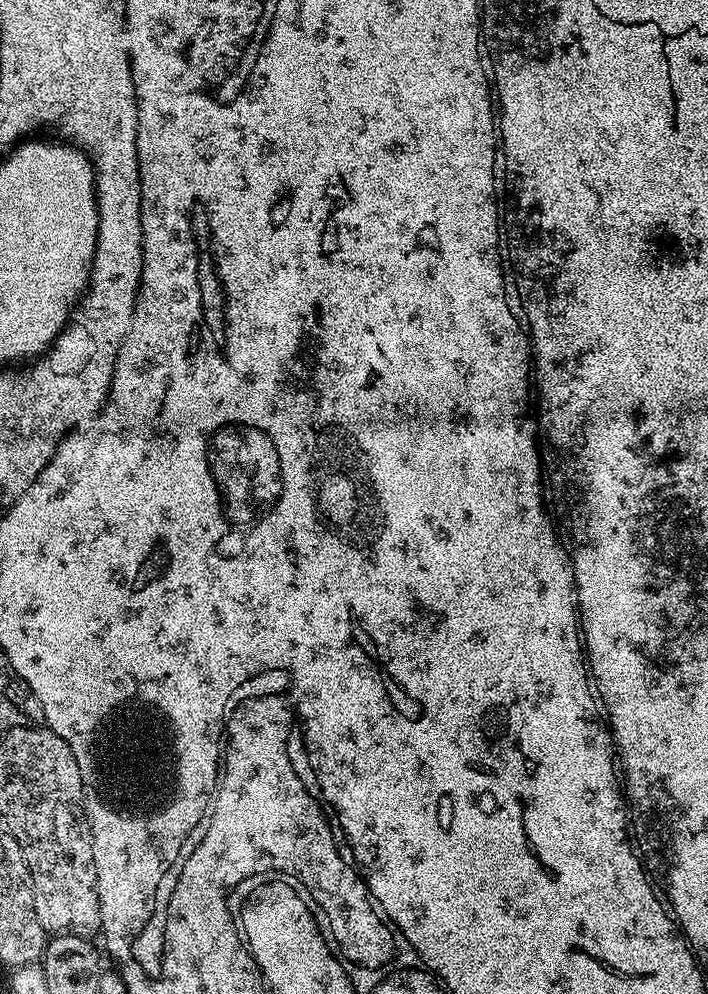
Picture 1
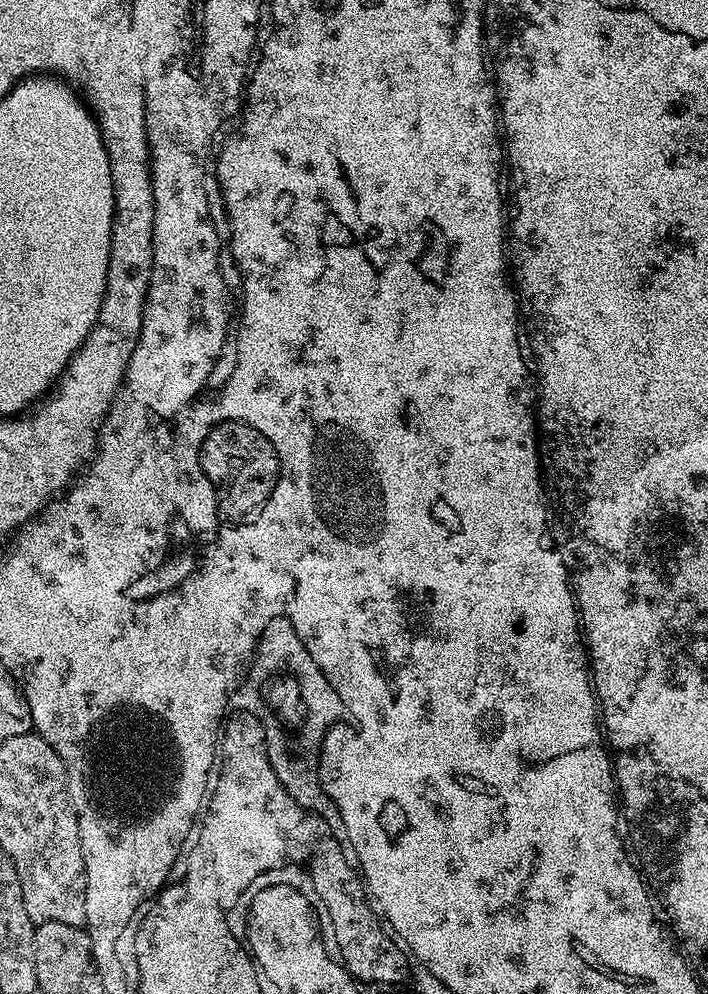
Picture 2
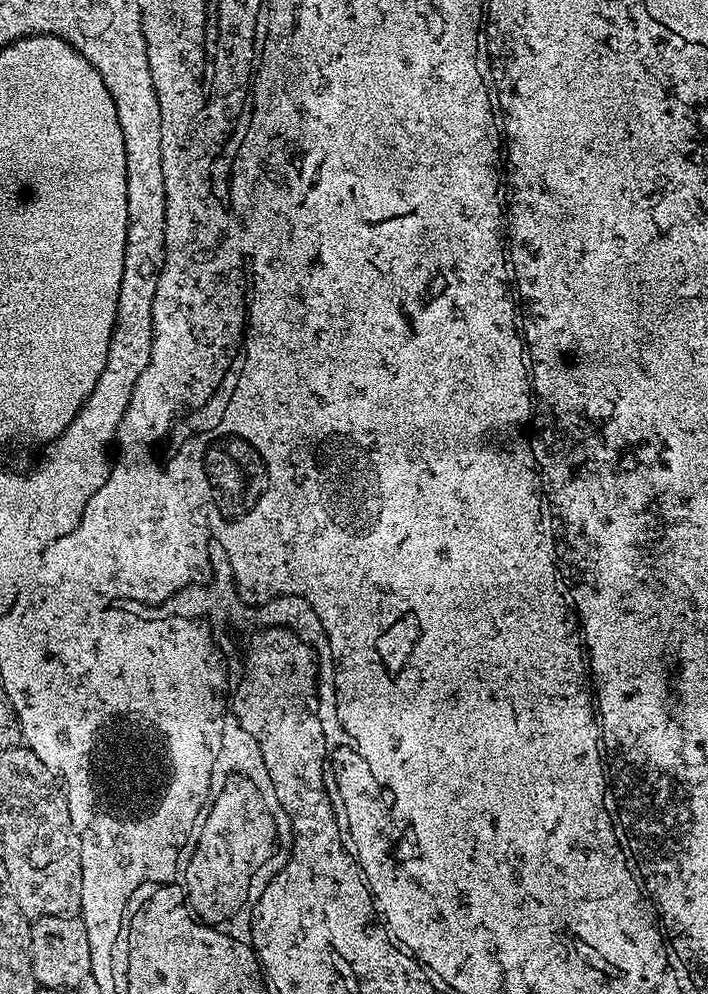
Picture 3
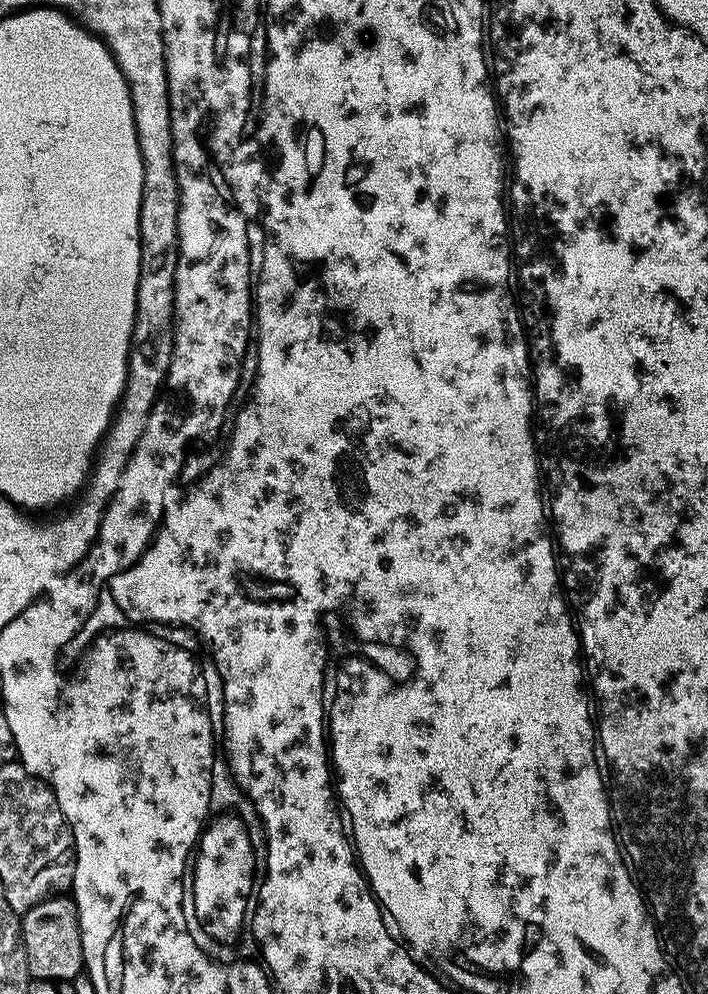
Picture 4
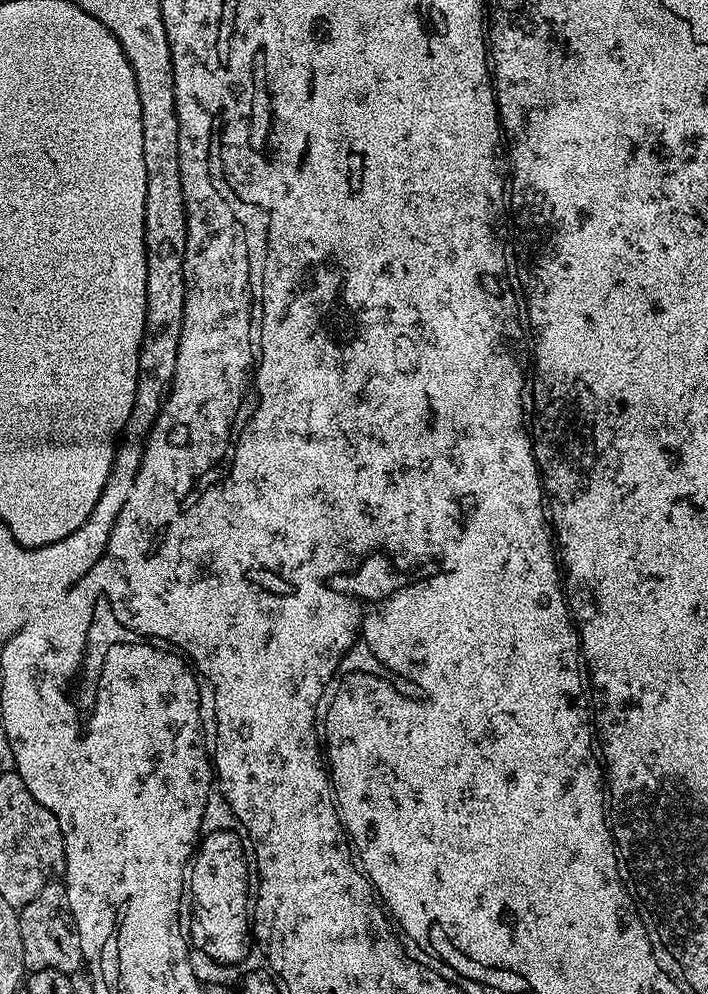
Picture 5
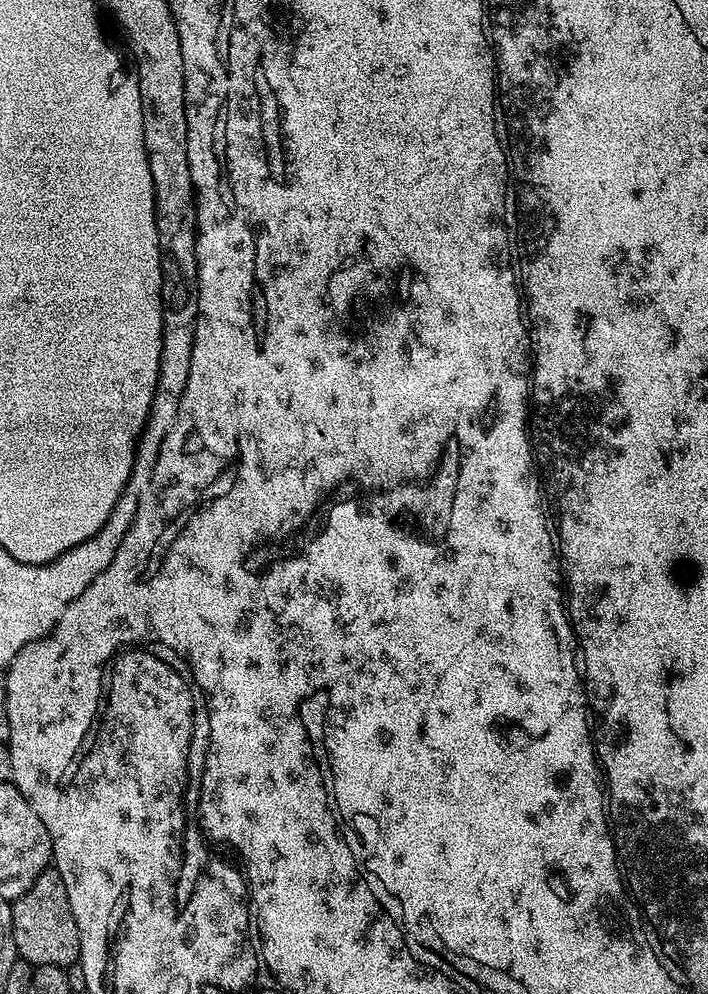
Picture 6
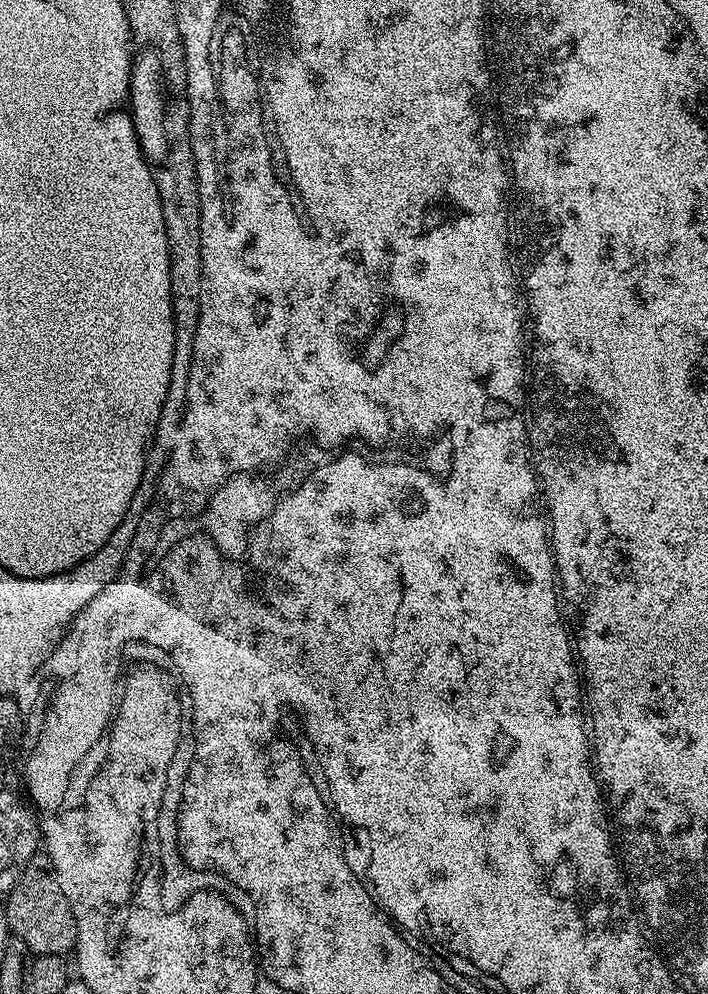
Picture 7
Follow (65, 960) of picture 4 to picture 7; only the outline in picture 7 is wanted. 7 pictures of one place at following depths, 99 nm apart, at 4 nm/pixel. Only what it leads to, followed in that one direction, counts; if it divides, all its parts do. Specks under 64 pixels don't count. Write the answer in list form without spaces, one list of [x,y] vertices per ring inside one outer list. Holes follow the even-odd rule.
[[[38,854],[28,863],[20,881],[7,893],[6,900],[3,907],[8,919],[8,931],[26,945],[33,957],[67,957],[75,949],[76,919],[66,894],[62,894],[62,886],[58,886],[56,872],[47,855]]]

